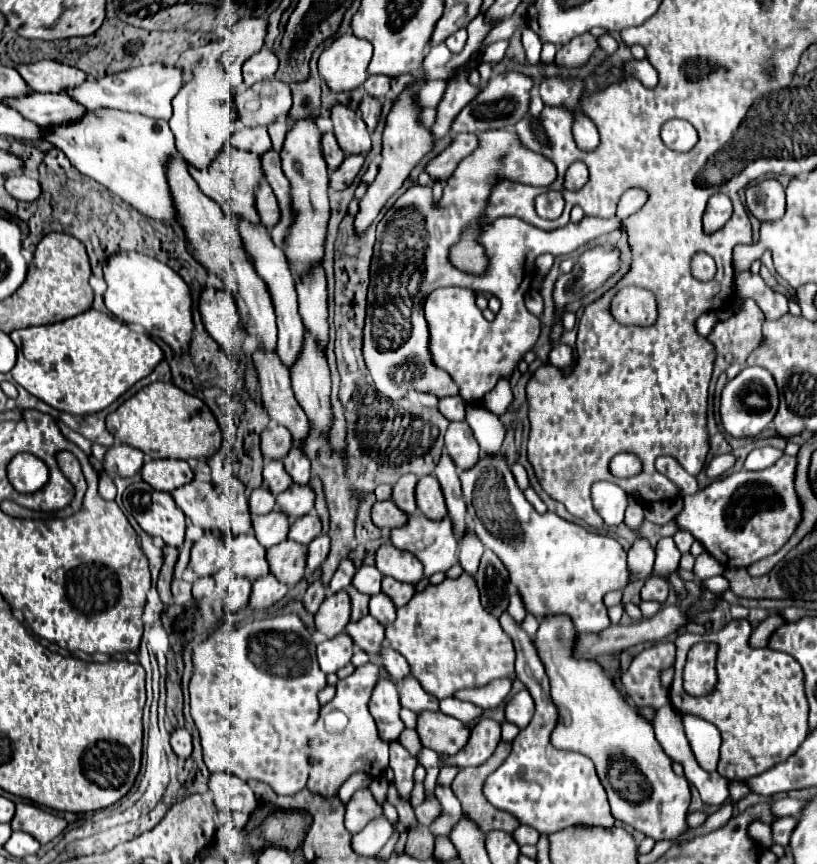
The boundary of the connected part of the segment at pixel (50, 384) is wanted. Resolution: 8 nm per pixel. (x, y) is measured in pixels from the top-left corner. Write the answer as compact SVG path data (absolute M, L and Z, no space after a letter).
M95 308L63 322L17 330L9 336L17 346L13 380L55 410L77 416L107 408L163 360L161 348L147 334L137 334Z

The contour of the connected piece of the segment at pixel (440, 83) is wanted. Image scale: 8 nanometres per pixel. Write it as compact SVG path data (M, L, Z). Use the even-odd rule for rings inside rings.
M429 80L425 86L421 86L421 102L425 102L425 108L437 108L447 88L447 80Z

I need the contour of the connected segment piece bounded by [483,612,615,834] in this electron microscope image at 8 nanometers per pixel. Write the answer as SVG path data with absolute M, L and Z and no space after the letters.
M503 612L499 616L499 622L515 644L515 672L535 700L535 716L531 724L513 740L509 758L487 778L483 788L487 800L493 806L511 812L521 824L535 828L539 834L553 834L575 824L613 826L615 818L609 810L607 794L593 770L593 762L577 752L561 752L549 742L549 736L557 724L557 708L549 698L549 680L541 658L537 658L533 640L515 624L509 612Z

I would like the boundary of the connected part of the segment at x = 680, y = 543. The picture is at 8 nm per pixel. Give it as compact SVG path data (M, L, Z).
M679 530L679 532L673 536L673 540L675 540L675 546L677 546L682 554L689 552L691 544L695 542L695 538L693 538L689 532L685 532L685 530L683 530L683 532Z

